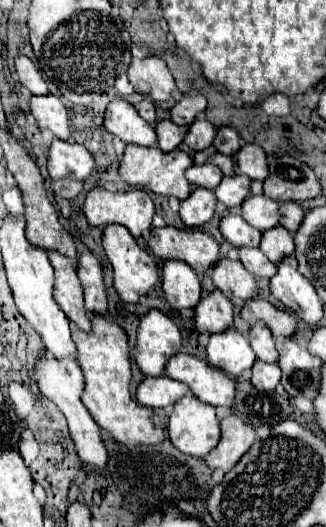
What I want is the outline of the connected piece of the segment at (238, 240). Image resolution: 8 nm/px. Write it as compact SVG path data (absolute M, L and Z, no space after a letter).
M229 214L221 220L219 230L223 234L223 238L233 244L235 248L241 246L259 246L261 242L261 232L257 228L253 228L251 224L247 224L241 216L237 214Z

